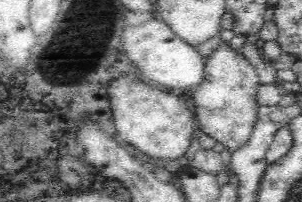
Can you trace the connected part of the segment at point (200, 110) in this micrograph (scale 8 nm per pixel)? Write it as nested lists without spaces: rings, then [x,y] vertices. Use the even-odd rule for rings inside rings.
[[[222,40],[221,44],[209,54],[204,60],[204,80],[196,88],[191,90],[191,98],[195,106],[195,118],[199,120],[195,124],[197,132],[202,132],[218,140],[230,151],[235,151],[240,145],[243,145],[249,139],[249,132],[253,127],[256,118],[258,106],[255,103],[255,96],[260,86],[257,72],[252,62],[243,54],[241,50],[235,50],[229,41]]]

